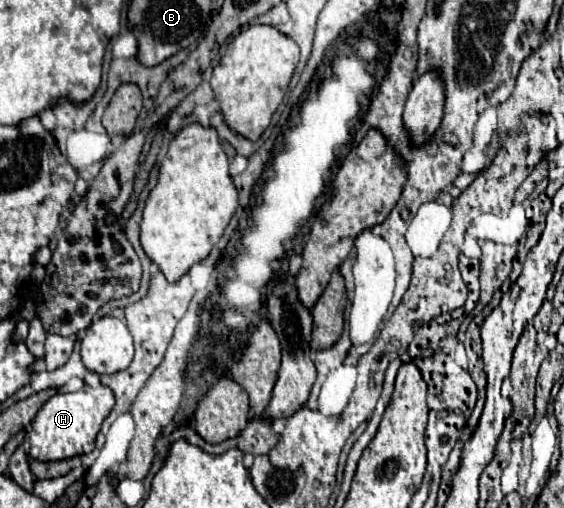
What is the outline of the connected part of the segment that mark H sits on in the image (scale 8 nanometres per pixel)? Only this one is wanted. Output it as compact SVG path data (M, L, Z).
M84 385L76 393L56 393L52 399L44 403L44 407L34 417L32 427L28 429L30 457L48 463L70 459L74 455L80 455L82 451L92 451L96 445L96 435L106 417L110 415L112 407L114 407L114 393L104 385L98 387Z

